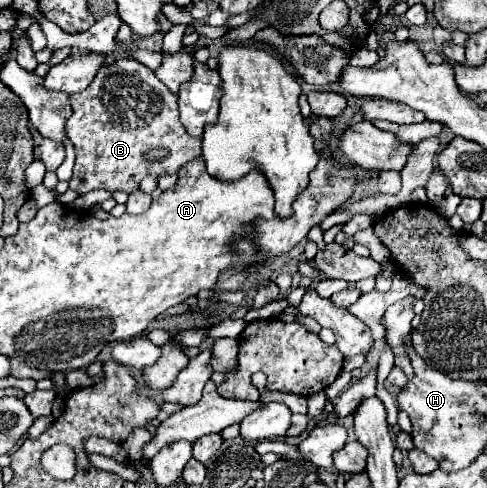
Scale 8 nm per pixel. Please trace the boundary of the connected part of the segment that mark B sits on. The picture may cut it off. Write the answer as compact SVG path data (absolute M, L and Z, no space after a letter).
M119 58L107 66L103 66L95 80L83 92L71 94L71 108L73 116L67 120L65 130L67 138L75 146L75 168L69 186L81 194L103 188L113 193L115 190L133 192L139 182L149 176L163 176L163 174L177 174L177 170L201 156L201 138L193 138L187 134L185 126L179 122L177 110L177 96L141 62L133 58Z

